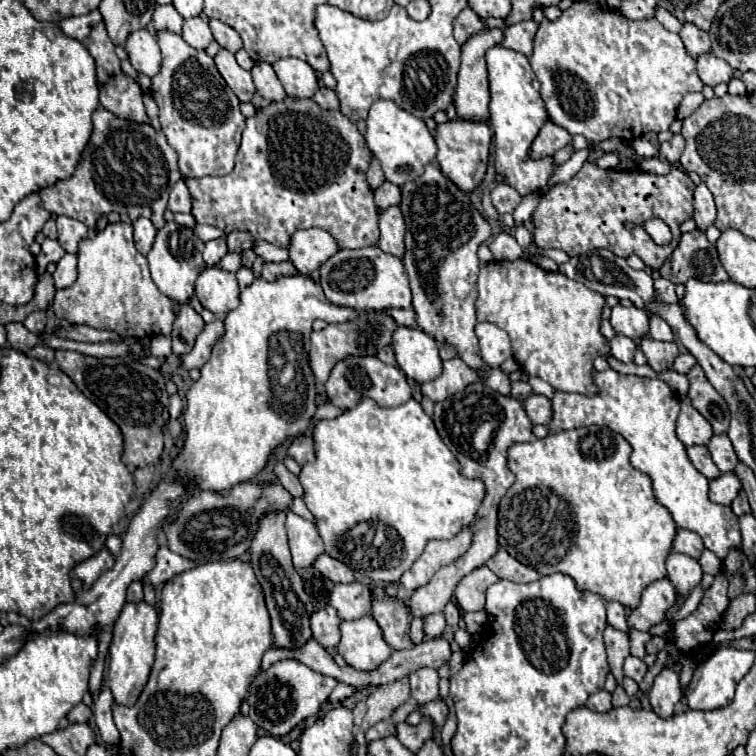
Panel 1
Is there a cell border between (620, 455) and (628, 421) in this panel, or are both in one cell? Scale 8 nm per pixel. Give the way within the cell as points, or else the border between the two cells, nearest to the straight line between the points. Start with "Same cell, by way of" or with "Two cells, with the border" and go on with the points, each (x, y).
Two cells, with the border (570, 430), (596, 425), (608, 427), (610, 430), (621, 434), (632, 447), (631, 465), (637, 471), (643, 472), (652, 481), (652, 490), (655, 498)

